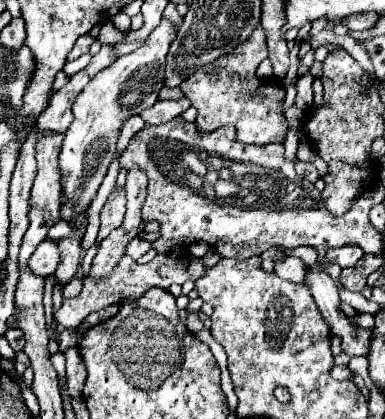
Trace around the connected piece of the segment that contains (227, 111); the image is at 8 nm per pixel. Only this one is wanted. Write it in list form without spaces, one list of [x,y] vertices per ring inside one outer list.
[[[257,27],[247,39],[231,51],[229,55],[219,57],[219,73],[213,73],[211,67],[199,69],[191,79],[181,83],[181,91],[197,107],[197,131],[211,133],[223,125],[233,125],[237,131],[237,141],[245,145],[267,145],[267,143],[283,143],[287,135],[287,121],[283,117],[283,99],[285,89],[281,83],[273,83],[269,79],[257,77],[259,63],[267,57],[267,45],[263,29]]]

